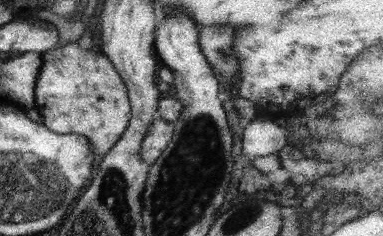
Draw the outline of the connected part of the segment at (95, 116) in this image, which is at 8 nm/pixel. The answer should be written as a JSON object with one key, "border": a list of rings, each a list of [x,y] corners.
{"border":[[[75,43],[53,49],[49,53],[42,53],[43,65],[35,88],[35,108],[43,115],[43,125],[49,131],[61,135],[77,134],[87,137],[91,141],[90,151],[93,155],[106,155],[117,143],[117,140],[127,129],[131,119],[131,106],[128,98],[127,87],[115,70],[111,60],[103,53],[92,50],[79,49]]]}

